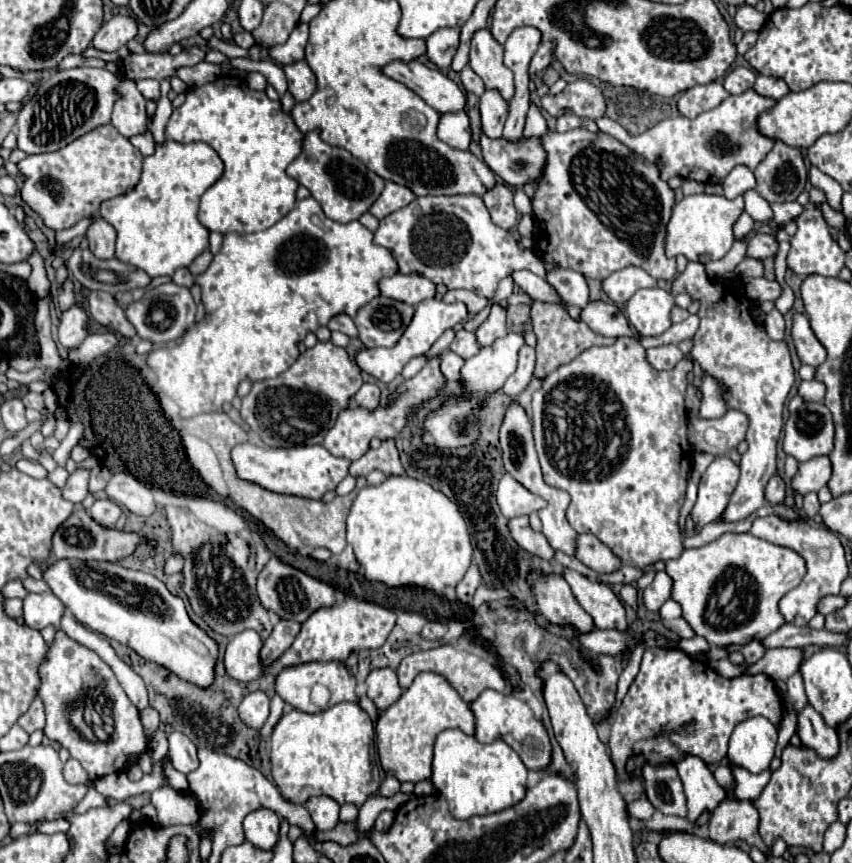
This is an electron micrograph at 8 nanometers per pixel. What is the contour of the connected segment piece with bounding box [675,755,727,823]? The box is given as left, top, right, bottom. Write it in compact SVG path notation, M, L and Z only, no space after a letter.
M685 755L683 761L675 763L675 769L687 795L687 819L691 823L695 823L703 811L713 811L727 797L725 789L717 785L713 773L697 755Z

